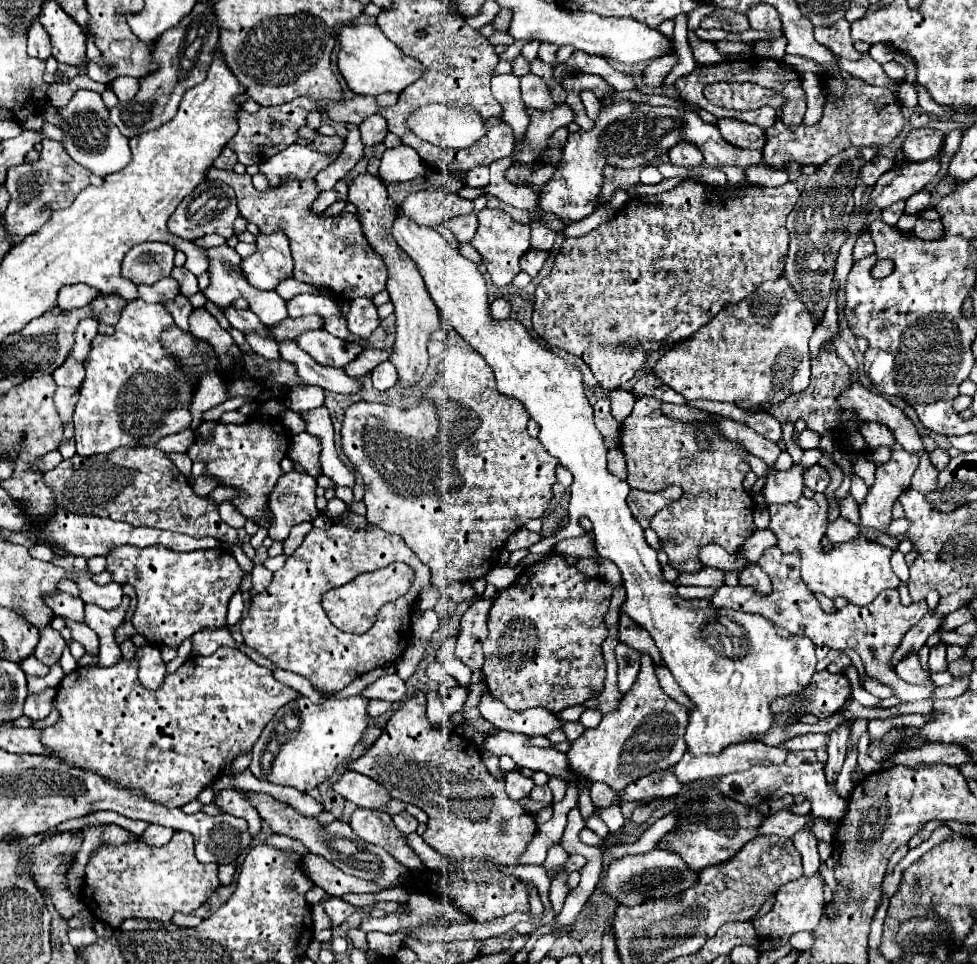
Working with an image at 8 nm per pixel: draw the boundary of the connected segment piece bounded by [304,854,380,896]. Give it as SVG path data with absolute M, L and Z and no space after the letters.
M308 854L304 858L304 870L330 896L342 896L346 892L378 892L380 890L374 882L364 882L354 876L348 876L342 870L338 870L334 864L330 864L328 860L318 858L314 854Z

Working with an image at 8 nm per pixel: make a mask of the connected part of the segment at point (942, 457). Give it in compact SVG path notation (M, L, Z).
M938 446L938 448L934 448L934 452L930 452L930 460L932 460L932 464L934 464L938 470L942 470L942 468L946 468L950 456L948 456L948 452L946 452L944 448Z

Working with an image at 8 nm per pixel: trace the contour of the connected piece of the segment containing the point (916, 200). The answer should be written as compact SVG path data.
M920 190L918 194L914 194L914 196L910 196L910 198L906 200L906 210L904 210L904 214L920 214L920 212L926 210L928 204L930 204L930 192Z

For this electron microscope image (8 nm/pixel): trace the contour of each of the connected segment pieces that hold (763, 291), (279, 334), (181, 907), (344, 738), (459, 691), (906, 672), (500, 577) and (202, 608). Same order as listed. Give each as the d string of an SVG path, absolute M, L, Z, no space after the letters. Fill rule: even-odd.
M784 276L778 280L768 280L740 304L726 306L692 338L676 344L676 348L660 358L654 372L658 372L658 378L662 378L666 386L682 394L686 400L726 400L734 402L742 410L752 410L760 404L778 404L784 402L790 394L802 392L810 384L808 340L812 336L814 324L816 316L808 314L808 310L802 308L798 294L792 290L790 282Z
M300 316L300 318L286 318L282 320L282 324L270 326L270 334L276 340L296 340L298 334L306 332L306 330L320 330L324 328L324 320L322 316Z
M176 832L162 848L150 848L140 838L120 846L100 846L88 862L80 898L98 920L118 928L128 918L170 922L174 912L190 914L200 908L218 886L218 864L200 864L194 856L192 834Z
M306 696L292 700L276 712L274 720L268 722L258 742L254 744L250 762L252 774L280 786L292 786L300 792L310 792L312 788L328 780L338 764L344 764L348 760L352 748L368 726L366 706L368 700L362 696L328 700L320 706L312 704ZM286 716L294 716L300 724L294 730L288 730L288 726L284 724Z
M456 686L452 690L442 688L440 694L442 694L444 710L446 712L456 712L456 710L462 710L462 706L464 706L464 702L468 698L468 688L466 686Z
M918 654L906 656L906 658L896 666L896 674L898 674L902 680L912 682L912 684L918 684L918 686L930 686L930 684L932 684L932 678L930 678L928 672L920 666Z
M498 566L494 568L492 572L488 572L484 578L488 584L496 586L496 590L504 590L504 588L510 588L518 576L518 568L510 568L510 566Z
M158 544L150 548L114 548L114 552L106 556L106 570L112 574L112 582L134 586L138 606L132 624L138 634L160 648L178 648L200 630L224 628L228 602L238 592L244 578L236 558L226 550L208 548L176 552Z

